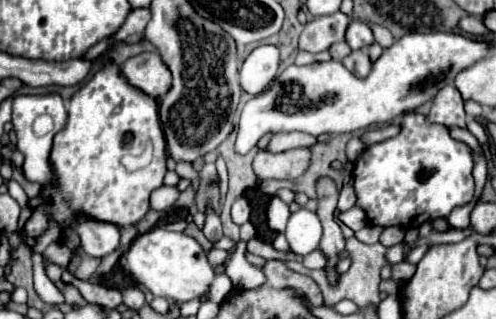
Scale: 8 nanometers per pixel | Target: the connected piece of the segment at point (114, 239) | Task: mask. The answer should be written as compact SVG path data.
M80 218L76 224L76 232L80 236L82 250L92 258L106 258L116 252L120 244L120 228L114 224Z

